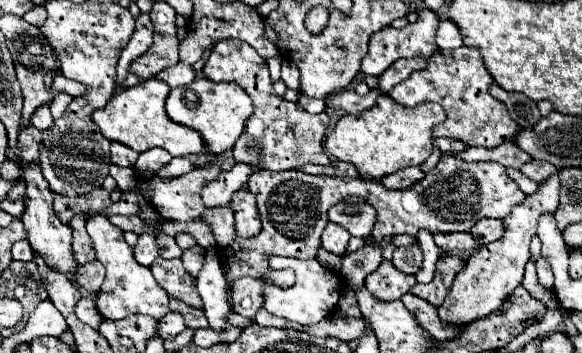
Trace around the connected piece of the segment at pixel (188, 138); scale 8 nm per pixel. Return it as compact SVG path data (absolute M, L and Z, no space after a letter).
M149 79L149 81L137 83L135 87L113 95L103 109L93 111L91 121L101 129L101 133L109 141L123 143L137 153L149 151L153 147L167 149L173 157L187 157L191 153L203 153L205 147L203 147L201 135L197 135L193 129L189 129L185 125L177 125L177 123L169 121L169 117L165 113L165 99L167 99L169 91L171 89L159 79Z

